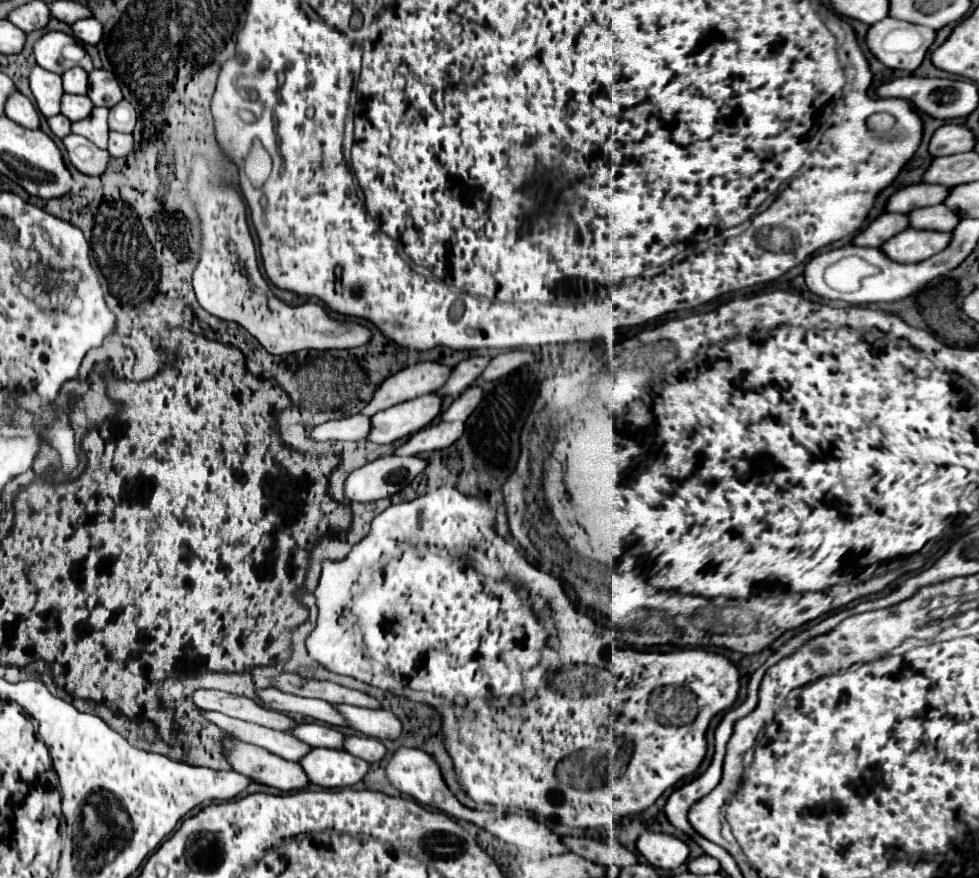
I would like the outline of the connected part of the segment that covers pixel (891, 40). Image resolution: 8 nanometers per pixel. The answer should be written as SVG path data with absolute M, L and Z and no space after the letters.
M886 17L878 23L874 23L866 35L866 43L870 51L890 69L902 69L902 71L914 71L924 61L930 45L936 41L936 29L924 27L924 25L912 25L908 21L900 21L894 17Z

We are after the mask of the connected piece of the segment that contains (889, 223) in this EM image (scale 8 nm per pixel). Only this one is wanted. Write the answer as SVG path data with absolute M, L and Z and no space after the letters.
M884 213L854 237L854 245L880 247L882 243L886 243L890 237L898 235L906 227L908 227L908 215Z

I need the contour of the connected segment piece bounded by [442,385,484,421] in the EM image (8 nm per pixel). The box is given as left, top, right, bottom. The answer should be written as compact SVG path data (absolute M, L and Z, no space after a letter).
M478 385L468 387L468 389L450 405L450 409L442 415L442 419L444 419L444 421L466 421L466 419L470 417L470 413L480 405L482 397L484 397L482 387L478 387Z

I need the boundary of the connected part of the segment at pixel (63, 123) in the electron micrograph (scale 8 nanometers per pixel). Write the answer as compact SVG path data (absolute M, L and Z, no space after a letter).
M64 115L50 117L50 119L48 119L48 125L50 125L50 129L52 129L60 139L64 139L66 135L70 135L70 133L72 133L72 129L70 129L72 121L70 121L68 117L64 117Z

